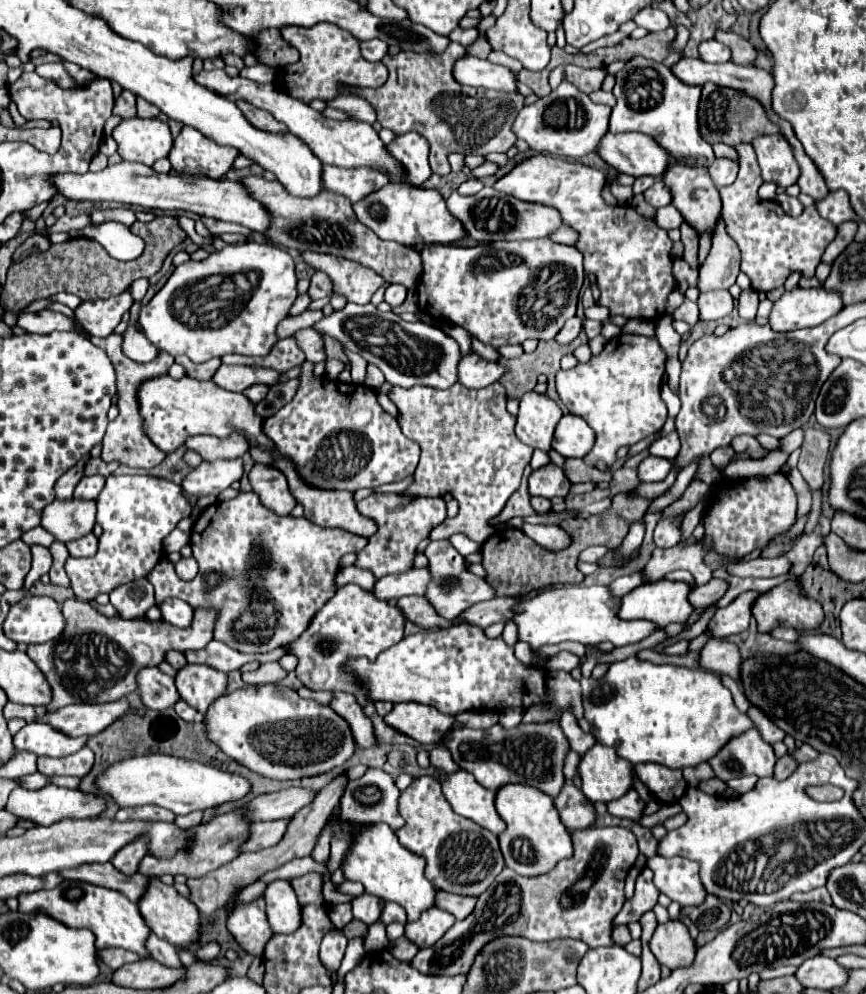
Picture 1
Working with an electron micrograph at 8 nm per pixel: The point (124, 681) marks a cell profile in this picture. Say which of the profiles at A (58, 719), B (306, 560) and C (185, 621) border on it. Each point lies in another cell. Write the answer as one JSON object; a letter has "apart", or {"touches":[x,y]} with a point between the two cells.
{"A":{"touches":[85,703]},"B":{"touches":[214,621]},"C":{"touches":[179,626]}}

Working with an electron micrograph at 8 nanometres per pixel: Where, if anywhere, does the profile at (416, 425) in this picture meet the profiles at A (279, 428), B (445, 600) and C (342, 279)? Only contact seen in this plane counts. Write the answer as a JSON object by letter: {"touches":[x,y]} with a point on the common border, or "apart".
{"A":{"touches":[412,440]},"B":{"touches":[440,539]},"C":"apart"}

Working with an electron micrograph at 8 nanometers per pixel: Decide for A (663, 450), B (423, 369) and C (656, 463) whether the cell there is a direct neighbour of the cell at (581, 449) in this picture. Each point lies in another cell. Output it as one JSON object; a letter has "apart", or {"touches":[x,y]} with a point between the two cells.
{"A":"apart","B":"apart","C":"apart"}

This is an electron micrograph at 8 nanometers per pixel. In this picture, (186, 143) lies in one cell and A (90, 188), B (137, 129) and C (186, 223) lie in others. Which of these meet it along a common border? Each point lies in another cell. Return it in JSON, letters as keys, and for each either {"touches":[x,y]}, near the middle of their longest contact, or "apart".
{"A":{"touches":[199,175]},"B":{"touches":[170,148]},"C":"apart"}

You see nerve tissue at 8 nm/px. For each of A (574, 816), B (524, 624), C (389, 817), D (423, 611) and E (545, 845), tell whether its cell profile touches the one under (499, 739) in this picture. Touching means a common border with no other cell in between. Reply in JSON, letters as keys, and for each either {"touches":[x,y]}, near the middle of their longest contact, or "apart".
{"A":{"touches":[561,790]},"B":"apart","C":"apart","D":"apart","E":{"touches":[527,785]}}

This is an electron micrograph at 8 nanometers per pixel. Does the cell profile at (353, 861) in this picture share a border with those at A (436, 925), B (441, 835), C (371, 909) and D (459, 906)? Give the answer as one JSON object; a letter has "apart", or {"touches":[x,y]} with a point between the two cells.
{"A":{"touches":[420,915]},"B":{"touches":[418,856]},"C":{"touches":[372,894]},"D":{"touches":[434,897]}}

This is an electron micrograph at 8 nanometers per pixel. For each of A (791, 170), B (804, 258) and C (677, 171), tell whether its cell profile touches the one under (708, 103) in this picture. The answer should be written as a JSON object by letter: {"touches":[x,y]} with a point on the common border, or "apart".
{"A":{"touches":[764,134]},"B":{"touches":[742,142]},"C":"apart"}

